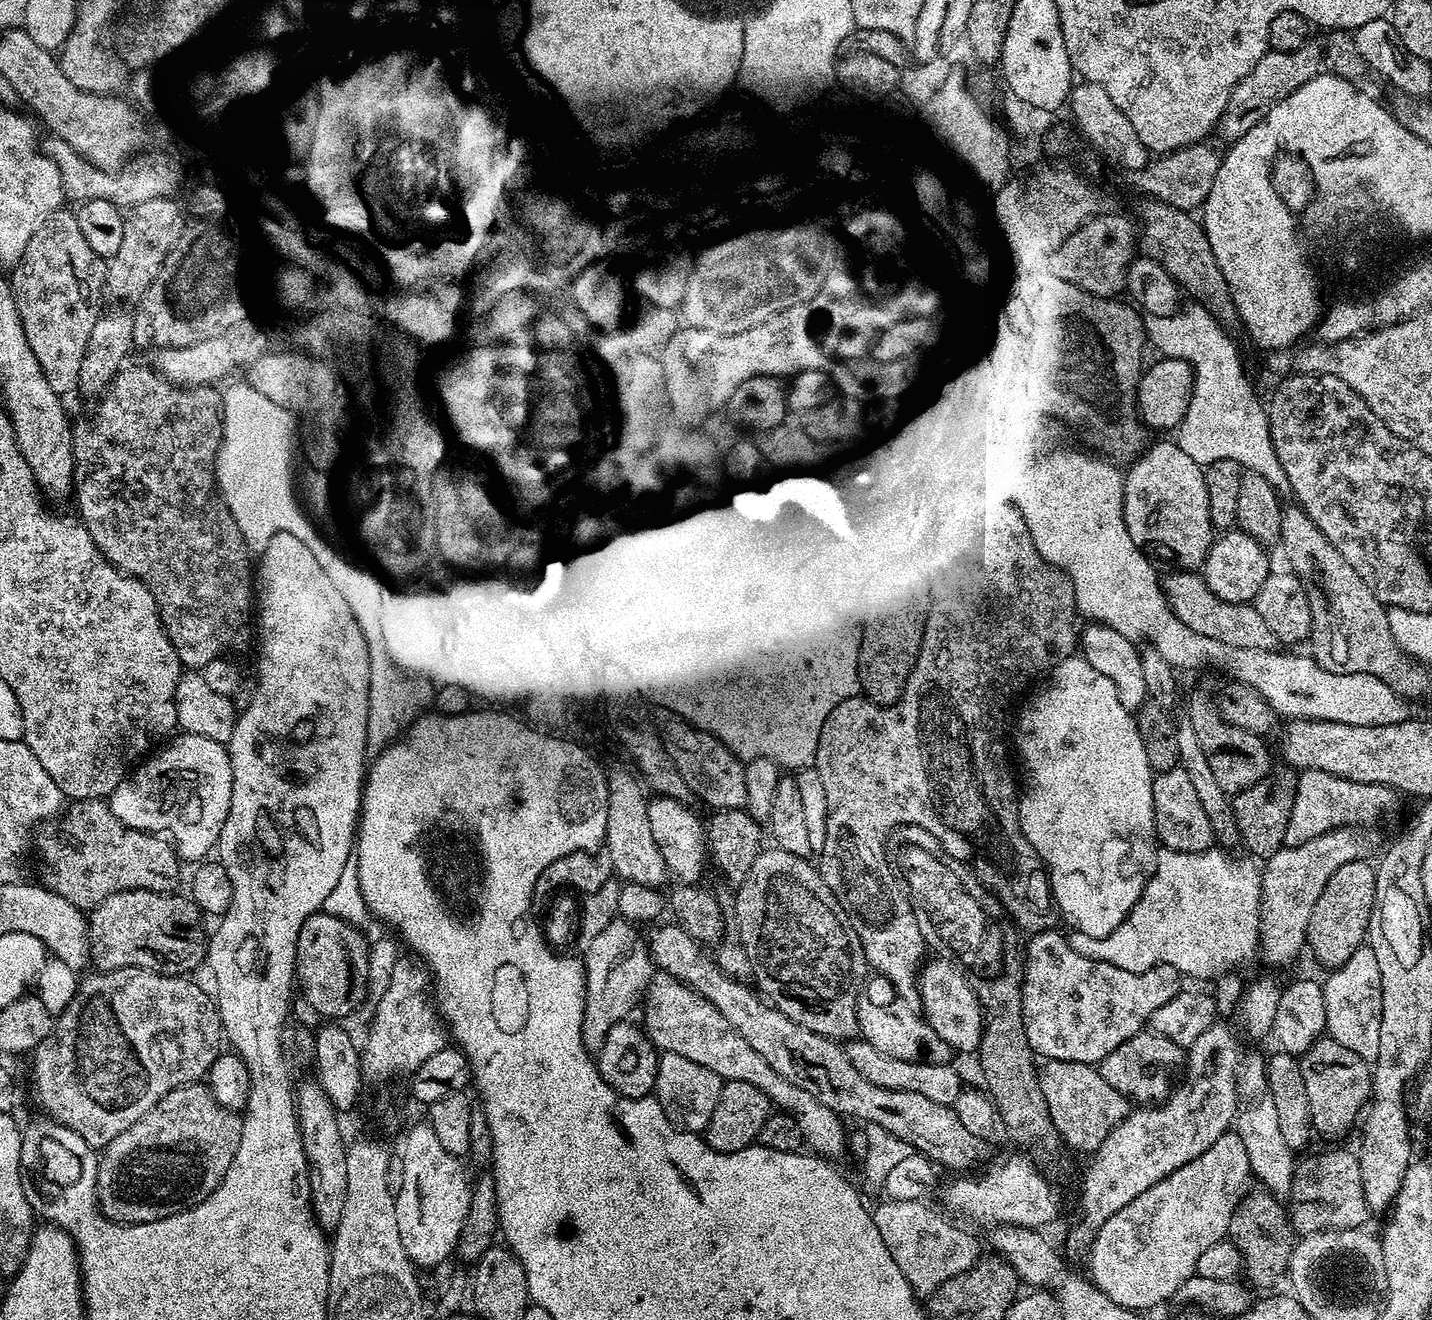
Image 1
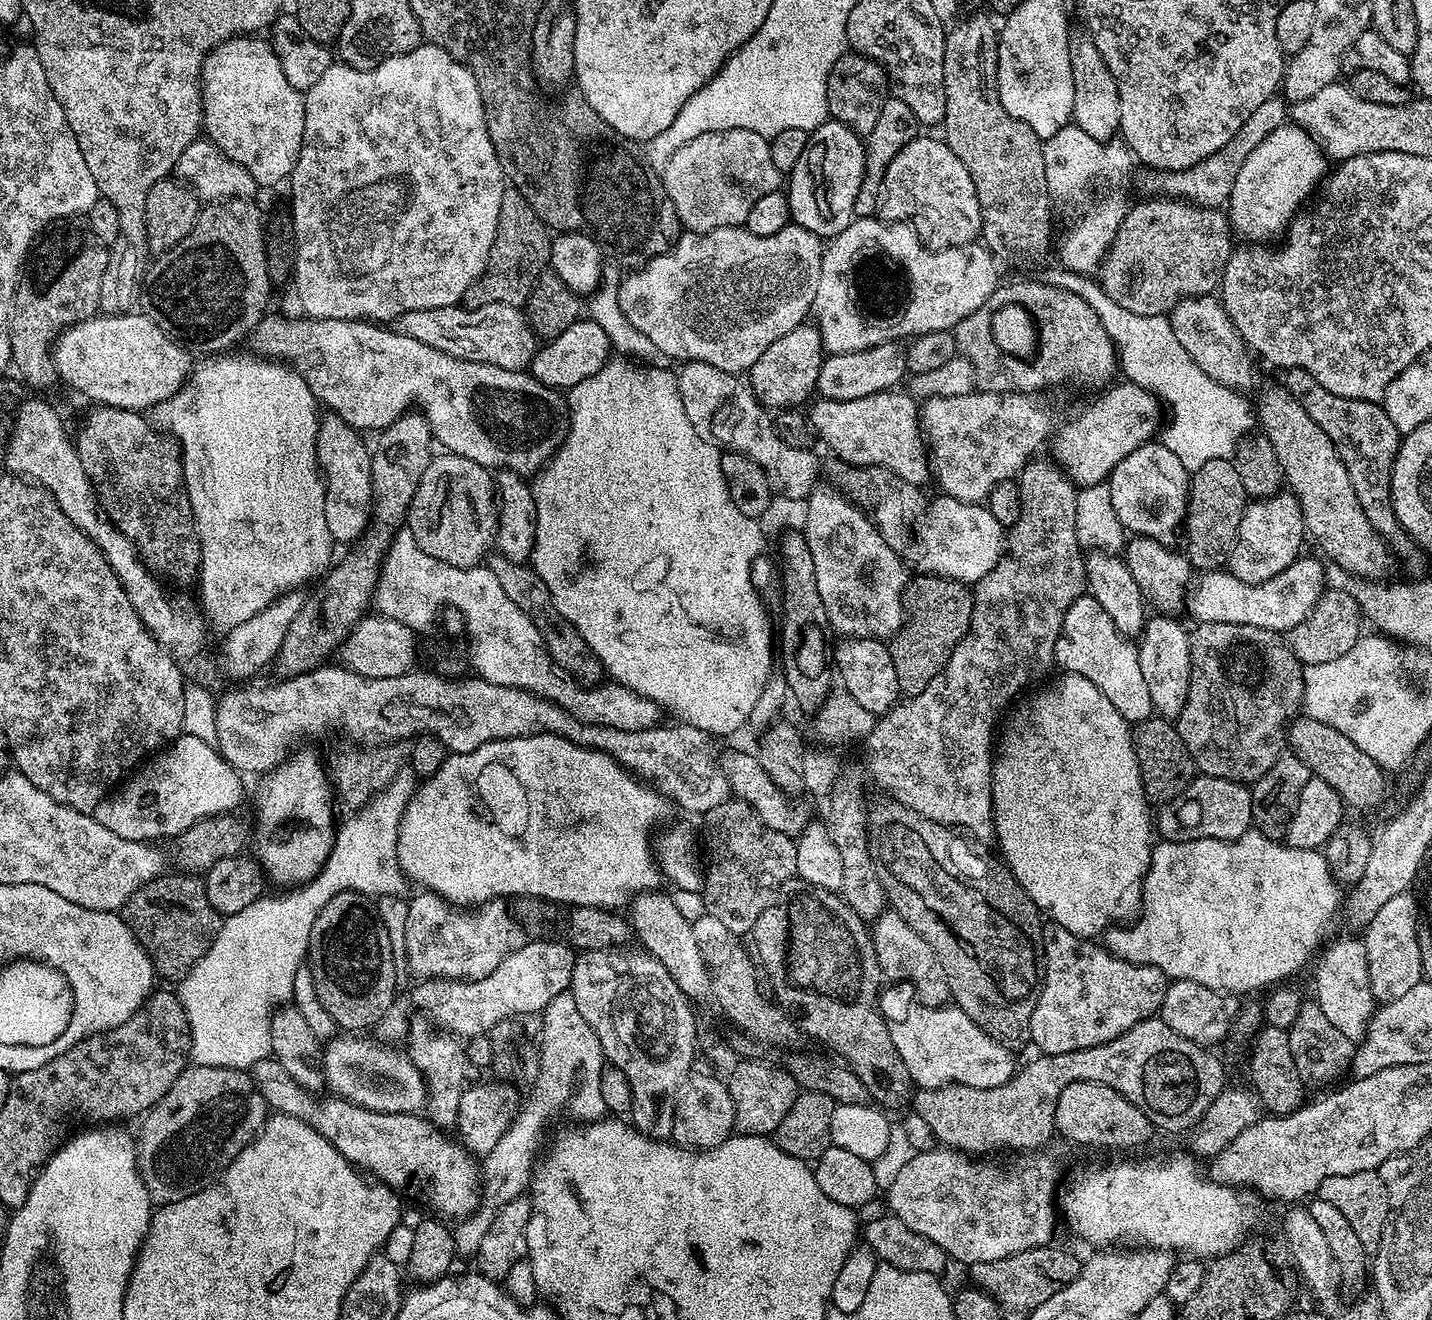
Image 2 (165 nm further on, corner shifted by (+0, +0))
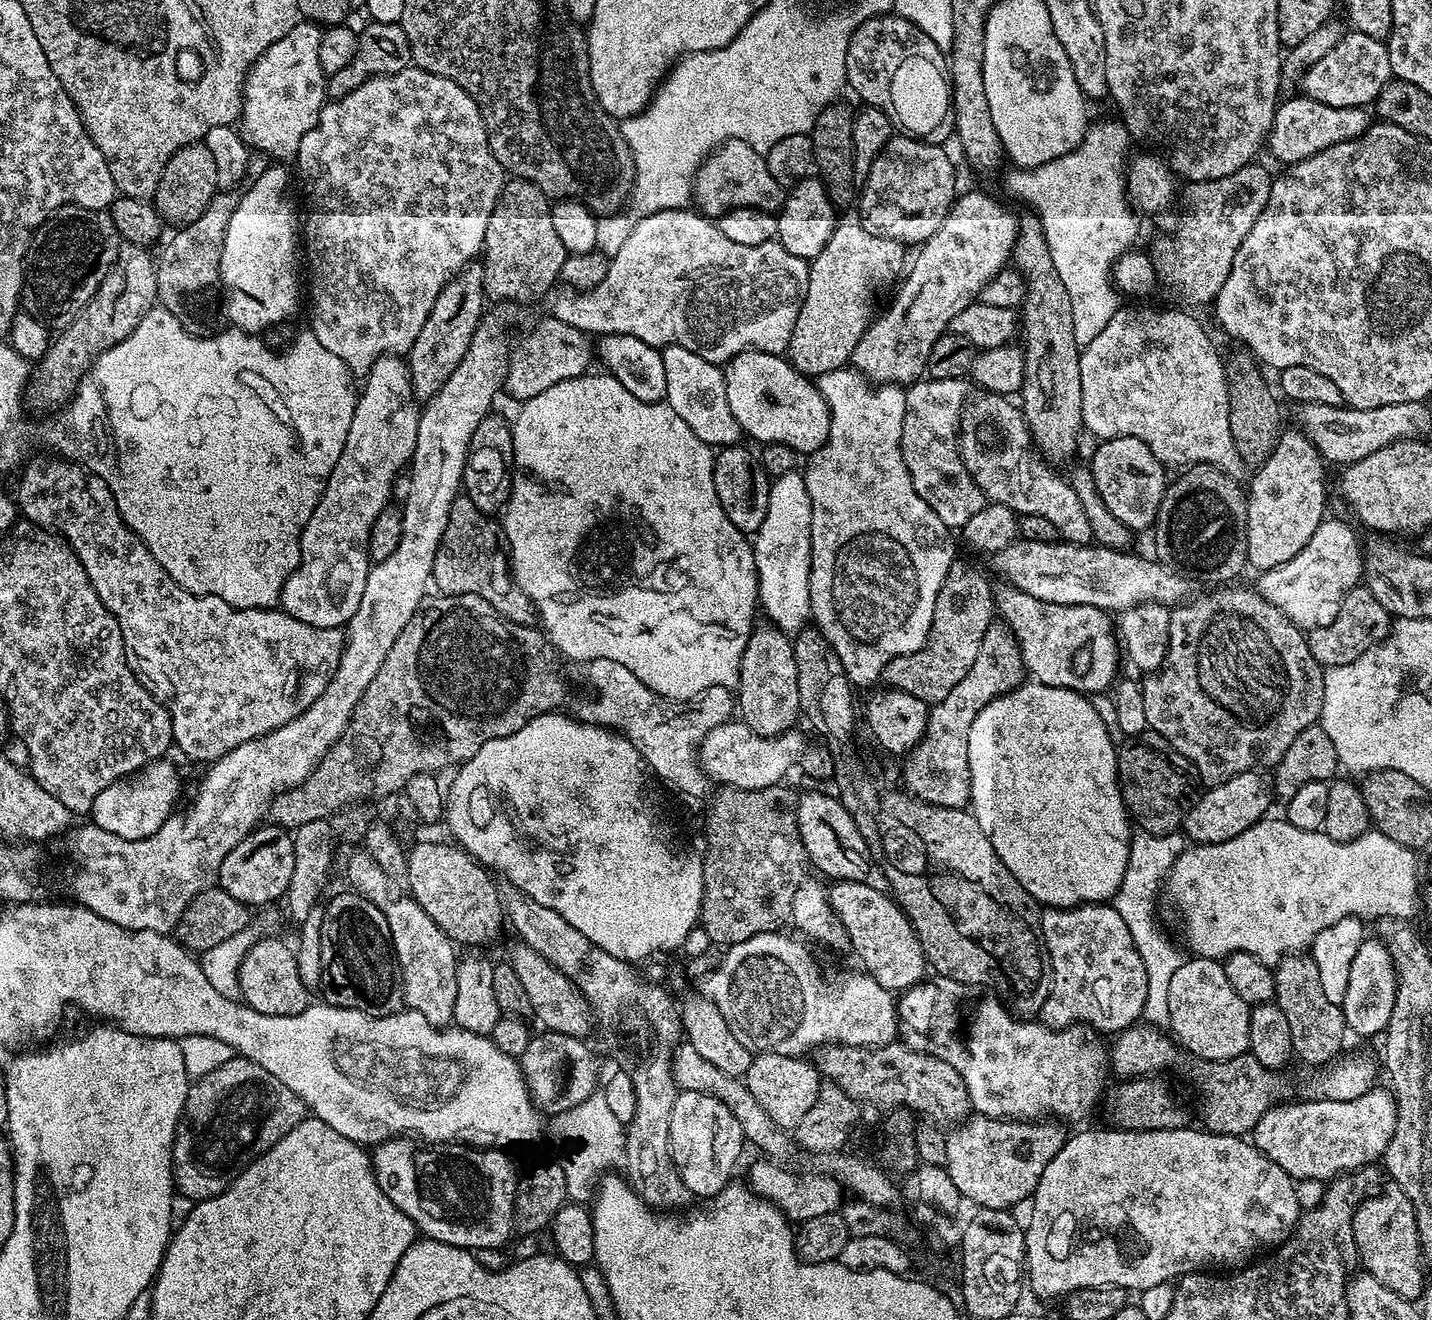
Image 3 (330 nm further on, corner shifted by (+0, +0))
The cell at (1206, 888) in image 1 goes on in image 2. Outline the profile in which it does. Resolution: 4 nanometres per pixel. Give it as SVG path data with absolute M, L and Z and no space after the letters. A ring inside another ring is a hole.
M1250 830L1242 834L1237 840L1191 840L1190 842L1174 842L1161 839L1152 849L1152 861L1148 872L1144 876L1144 890L1142 893L1142 907L1135 917L1136 924L1127 926L1113 926L1103 933L1102 943L1108 951L1113 952L1118 958L1129 960L1135 964L1149 964L1158 970L1162 970L1165 976L1172 980L1189 980L1198 982L1198 986L1210 986L1210 990L1218 990L1229 994L1241 994L1240 992L1256 992L1259 988L1271 989L1279 985L1286 976L1292 976L1312 954L1325 943L1324 935L1332 924L1332 919L1342 908L1341 885L1332 874L1332 867L1326 862L1323 851L1315 848L1295 848L1287 842L1272 840L1266 834L1258 830Z

